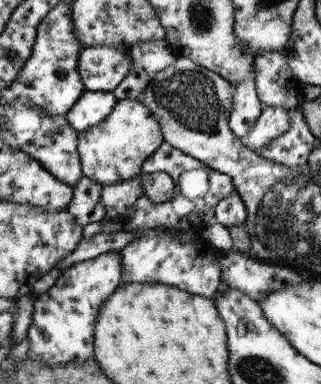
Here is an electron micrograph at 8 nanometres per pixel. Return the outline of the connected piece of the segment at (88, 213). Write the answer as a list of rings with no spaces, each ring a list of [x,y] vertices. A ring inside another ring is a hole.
[[[85,176],[73,186],[73,199],[66,208],[82,227],[99,222],[104,217],[105,209],[101,202],[102,188],[101,183]]]

